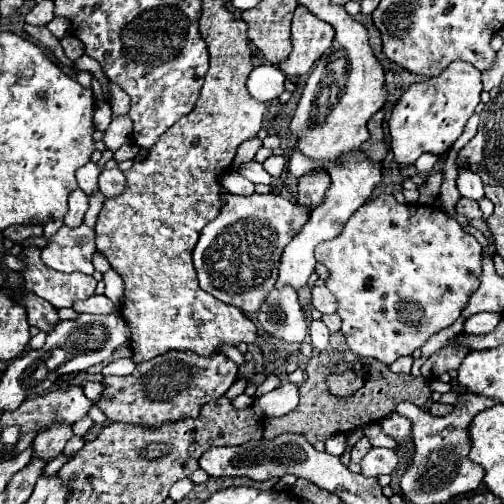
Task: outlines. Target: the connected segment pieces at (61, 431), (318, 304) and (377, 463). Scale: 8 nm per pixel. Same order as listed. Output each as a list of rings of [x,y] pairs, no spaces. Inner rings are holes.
[[[52,425],[52,429],[48,429],[48,433],[38,433],[38,437],[34,439],[36,457],[42,459],[54,459],[56,455],[62,453],[66,441],[74,435],[72,425]]]
[[[316,285],[312,289],[312,305],[320,311],[320,313],[336,313],[338,311],[338,301],[336,297],[328,291],[326,285]]]
[[[372,447],[368,455],[362,459],[362,475],[376,477],[376,475],[390,475],[398,465],[398,455],[392,449]]]

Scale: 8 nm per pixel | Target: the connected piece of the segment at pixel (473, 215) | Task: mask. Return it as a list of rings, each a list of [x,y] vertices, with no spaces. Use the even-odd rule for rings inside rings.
[[[462,197],[462,199],[458,201],[458,205],[456,205],[456,211],[458,211],[460,215],[468,217],[468,219],[482,219],[482,211],[480,211],[478,203],[472,201],[472,199],[464,199],[464,197]]]

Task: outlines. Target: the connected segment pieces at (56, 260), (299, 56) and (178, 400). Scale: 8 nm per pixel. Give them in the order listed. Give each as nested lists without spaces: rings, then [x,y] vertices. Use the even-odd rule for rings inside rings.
[[[84,223],[76,229],[62,225],[48,241],[46,249],[42,249],[42,261],[62,273],[86,273],[92,275],[92,255],[96,253],[94,245],[94,229]]]
[[[302,5],[294,11],[292,21],[292,53],[280,63],[282,73],[288,77],[300,77],[312,69],[312,65],[322,57],[322,53],[332,45],[334,29],[332,25],[316,19]]]
[[[168,351],[156,359],[138,363],[126,377],[104,377],[104,395],[98,407],[110,421],[156,427],[166,421],[196,417],[208,401],[222,397],[236,381],[238,365],[224,355],[200,357],[192,351]]]

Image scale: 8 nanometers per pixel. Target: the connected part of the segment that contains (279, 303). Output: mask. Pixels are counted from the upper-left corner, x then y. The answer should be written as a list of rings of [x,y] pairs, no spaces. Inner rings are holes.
[[[284,285],[284,289],[274,287],[268,291],[256,319],[264,333],[280,343],[304,341],[308,333],[306,315],[300,309],[298,293],[290,285]]]

